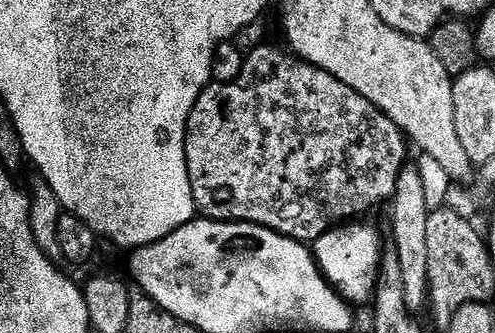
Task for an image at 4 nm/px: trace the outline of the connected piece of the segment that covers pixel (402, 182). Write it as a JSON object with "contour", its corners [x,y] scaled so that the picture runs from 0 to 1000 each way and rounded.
{"contour":[[[836,495],[814,502],[810,529],[802,529],[798,589],[788,610],[790,715],[802,757],[802,793],[810,793],[810,853],[818,865],[818,913],[832,937],[865,916],[867,886],[867,742],[865,688],[871,634],[859,613],[859,562],[851,556],[851,517]]]}

